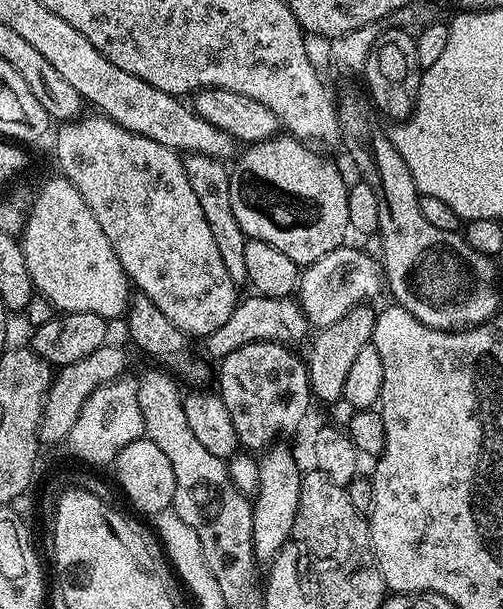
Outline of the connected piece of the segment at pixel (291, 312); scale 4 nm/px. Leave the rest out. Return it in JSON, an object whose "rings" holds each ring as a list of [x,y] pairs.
{"rings":[[[250,296],[244,301],[242,298],[236,304],[235,310],[231,312],[231,317],[225,319],[225,323],[221,323],[221,327],[217,327],[217,331],[213,331],[208,337],[202,338],[201,345],[204,349],[202,352],[208,358],[222,359],[237,347],[248,345],[254,341],[275,341],[295,347],[293,345],[297,344],[298,341],[305,340],[304,342],[306,342],[308,340],[309,322],[303,314],[303,309],[299,306],[298,300],[291,297]]]}

